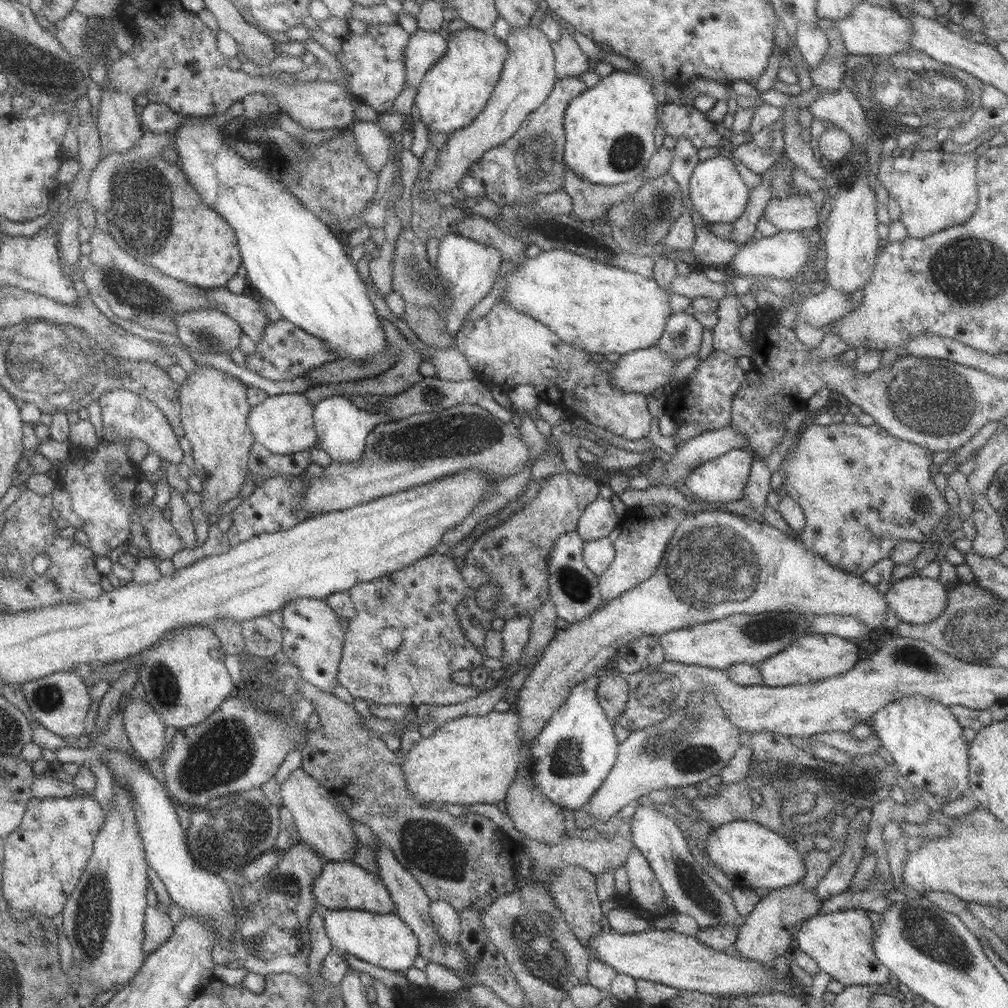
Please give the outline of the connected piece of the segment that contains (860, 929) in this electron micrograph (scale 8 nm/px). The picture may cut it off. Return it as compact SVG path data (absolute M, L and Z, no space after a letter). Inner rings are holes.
M866 909L838 910L830 914L818 913L805 920L795 938L795 949L809 955L821 972L844 986L885 986L893 982L892 973L874 953L874 924Z

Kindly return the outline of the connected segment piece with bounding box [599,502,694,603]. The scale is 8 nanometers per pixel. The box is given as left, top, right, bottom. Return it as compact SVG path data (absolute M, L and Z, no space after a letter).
M664 502L648 504L644 508L627 508L618 525L623 533L613 543L614 560L602 574L599 574L599 589L604 603L622 596L637 584L648 580L657 571L666 546L670 543L670 537L674 535L678 525L690 514L694 513L682 512L676 506L668 506Z

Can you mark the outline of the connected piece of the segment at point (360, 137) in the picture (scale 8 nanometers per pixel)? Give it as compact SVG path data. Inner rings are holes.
M357 121L350 127L354 134L359 152L365 158L368 168L379 170L388 162L391 154L391 142L376 122Z

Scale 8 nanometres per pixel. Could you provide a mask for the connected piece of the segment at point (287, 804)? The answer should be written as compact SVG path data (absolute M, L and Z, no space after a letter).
M296 769L284 784L281 785L281 796L283 808L290 810L293 814L295 827L299 832L299 840L307 844L317 854L321 854L326 863L342 860L353 860L353 854L359 842L357 834L353 829L355 821L349 812L340 804L330 790L322 786L313 776L306 771Z

